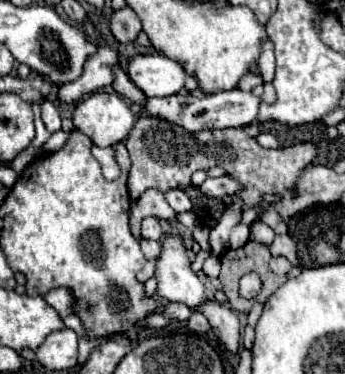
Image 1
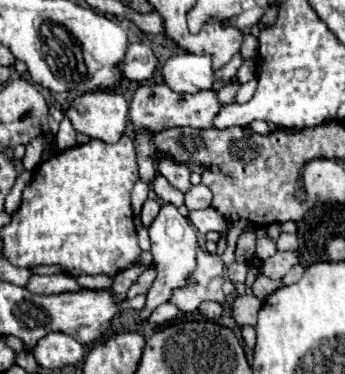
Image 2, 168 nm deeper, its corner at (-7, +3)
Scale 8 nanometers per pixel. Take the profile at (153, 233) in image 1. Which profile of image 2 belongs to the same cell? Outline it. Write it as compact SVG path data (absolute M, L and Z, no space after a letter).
M148 198L148 200L144 202L144 206L142 206L142 214L140 214L142 224L144 224L144 226L150 226L158 212L160 212L160 204L158 204L154 198Z

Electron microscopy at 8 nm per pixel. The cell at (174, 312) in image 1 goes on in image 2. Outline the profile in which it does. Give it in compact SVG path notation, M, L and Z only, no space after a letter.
M164 302L164 304L160 304L160 306L152 312L152 316L148 318L148 322L150 322L150 324L164 324L164 322L172 320L178 312L180 312L180 310L178 310L174 304Z

